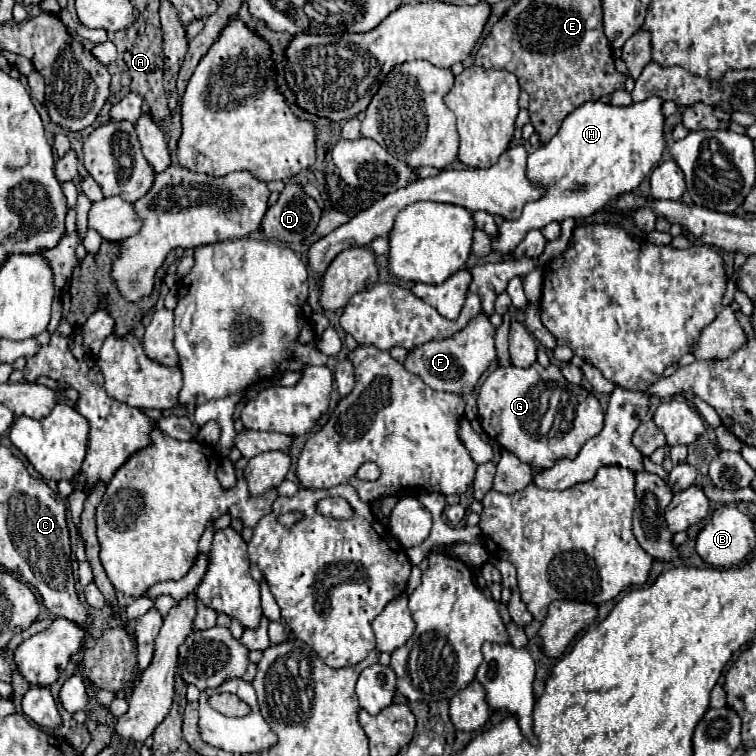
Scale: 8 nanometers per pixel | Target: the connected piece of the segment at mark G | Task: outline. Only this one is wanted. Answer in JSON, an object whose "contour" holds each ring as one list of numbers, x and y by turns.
{"contour":[[556,365,498,367,482,383,478,393,478,419,482,429,532,469,552,467,556,459,574,459,582,445,604,427,600,401,580,385,564,379]]}

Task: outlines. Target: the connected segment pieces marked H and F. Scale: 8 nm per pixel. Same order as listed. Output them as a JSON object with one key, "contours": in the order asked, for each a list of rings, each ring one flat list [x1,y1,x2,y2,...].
{"contours":[[[652,95,646,101,628,107,588,101,572,111,550,143,528,155,528,177,530,181,544,185,544,197,526,203,520,219,506,219,500,223,500,237,492,239,494,251,506,255,516,249,530,229,542,229,550,221,560,223,568,217,584,219,620,193,634,191,660,161,664,151,662,103,664,101,658,95]],[[480,311,476,319,470,319,464,329,460,329,456,335,442,339,442,341,428,341,420,347,414,347,408,351,404,359,406,371,412,371,418,375,426,385,430,385,436,391,450,391,458,395,470,395,480,379,480,375,490,367,490,363,496,361,496,347,494,347,494,333,496,327,492,327,488,315]]]}

